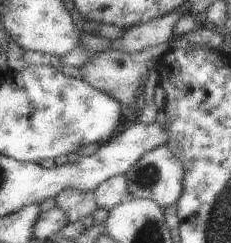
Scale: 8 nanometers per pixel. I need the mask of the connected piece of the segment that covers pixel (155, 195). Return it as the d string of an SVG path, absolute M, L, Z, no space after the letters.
M160 146L145 153L143 158L139 159L139 162L133 165L125 175L130 195L155 201L161 208L167 209L181 198L184 174L183 163L176 159L166 146Z

